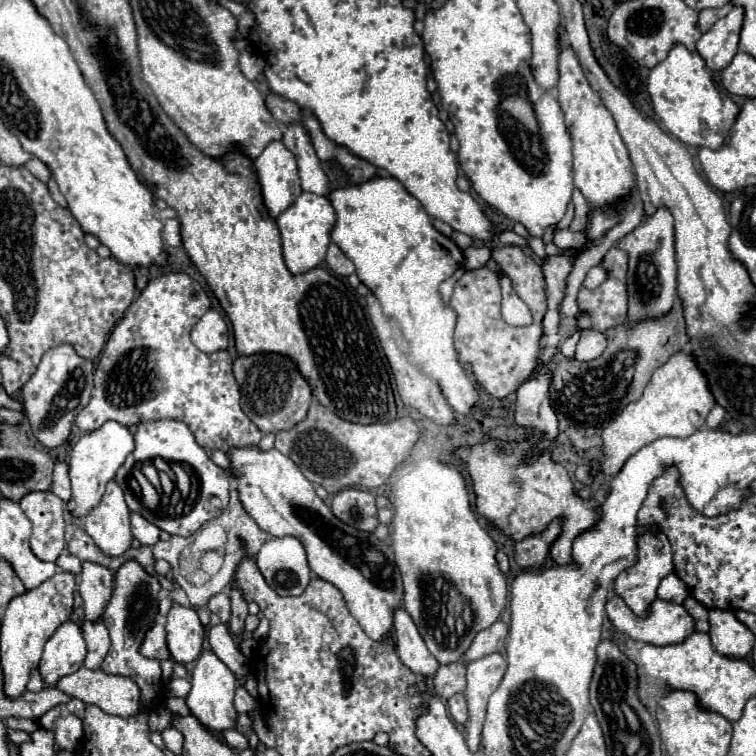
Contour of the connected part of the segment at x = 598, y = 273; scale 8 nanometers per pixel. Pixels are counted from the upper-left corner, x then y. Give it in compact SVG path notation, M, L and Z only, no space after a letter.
M596 265L596 267L592 267L592 269L588 271L588 275L586 275L586 279L584 279L584 287L586 287L586 289L596 289L598 285L602 285L602 283L606 281L606 277L608 277L606 269L604 269L602 265Z

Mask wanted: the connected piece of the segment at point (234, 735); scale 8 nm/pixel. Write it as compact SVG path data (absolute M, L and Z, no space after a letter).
M236 729L220 731L220 737L226 739L224 743L226 743L228 747L232 747L232 749L246 749L246 747L248 747L248 739L246 739L240 731L236 731Z

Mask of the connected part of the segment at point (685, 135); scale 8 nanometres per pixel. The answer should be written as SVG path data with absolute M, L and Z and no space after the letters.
M676 43L670 49L664 61L660 61L650 69L646 87L656 117L674 137L678 137L690 147L710 147L710 149L722 147L740 111L738 105L728 97L728 93L714 83L710 71L706 69L704 59L698 53L690 53L680 43Z

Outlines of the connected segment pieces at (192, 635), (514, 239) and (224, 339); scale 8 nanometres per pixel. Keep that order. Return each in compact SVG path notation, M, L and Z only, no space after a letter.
M172 605L166 615L166 645L170 651L170 659L182 665L198 659L204 635L206 629L202 627L194 609Z
M502 231L498 233L498 239L502 245L518 245L518 247L526 247L528 245L528 239L516 235L514 231Z
M210 309L194 325L194 329L190 331L190 339L204 353L226 349L226 345L228 345L228 327L226 327L226 321L222 319L222 315L218 311Z

